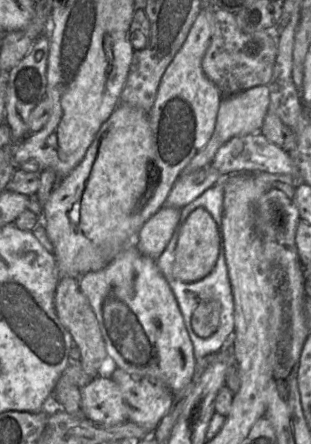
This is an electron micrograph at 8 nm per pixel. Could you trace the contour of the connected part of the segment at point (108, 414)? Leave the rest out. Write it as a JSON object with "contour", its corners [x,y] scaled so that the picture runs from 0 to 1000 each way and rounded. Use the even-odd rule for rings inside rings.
{"contour":[[[357,847],[299,851],[260,883],[267,928],[283,946],[322,957],[373,957],[412,946],[395,890]]]}

